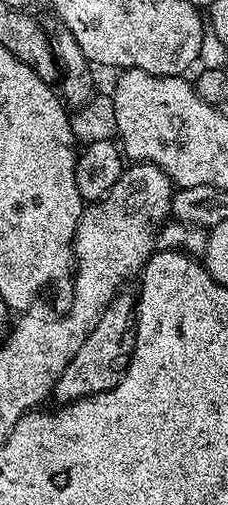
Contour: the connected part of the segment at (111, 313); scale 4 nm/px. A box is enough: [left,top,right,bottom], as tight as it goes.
[52,292,136,403]

